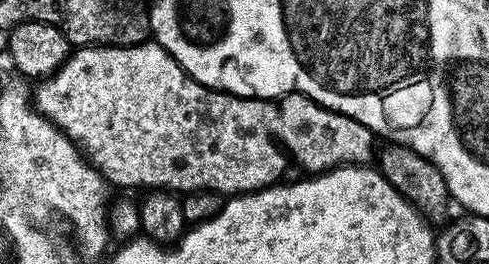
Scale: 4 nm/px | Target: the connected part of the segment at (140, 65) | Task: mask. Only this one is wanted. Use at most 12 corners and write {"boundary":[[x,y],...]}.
{"boundary":[[153,40],[77,47],[32,101],[114,188],[253,194],[376,135],[205,86]]}

